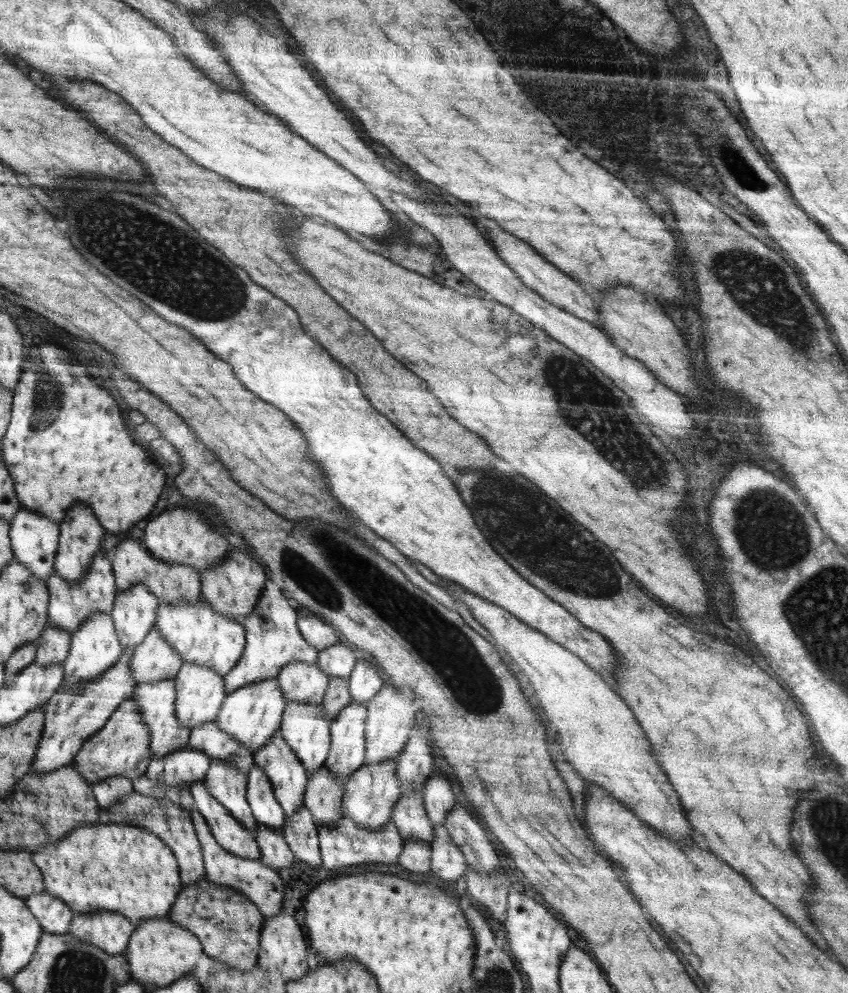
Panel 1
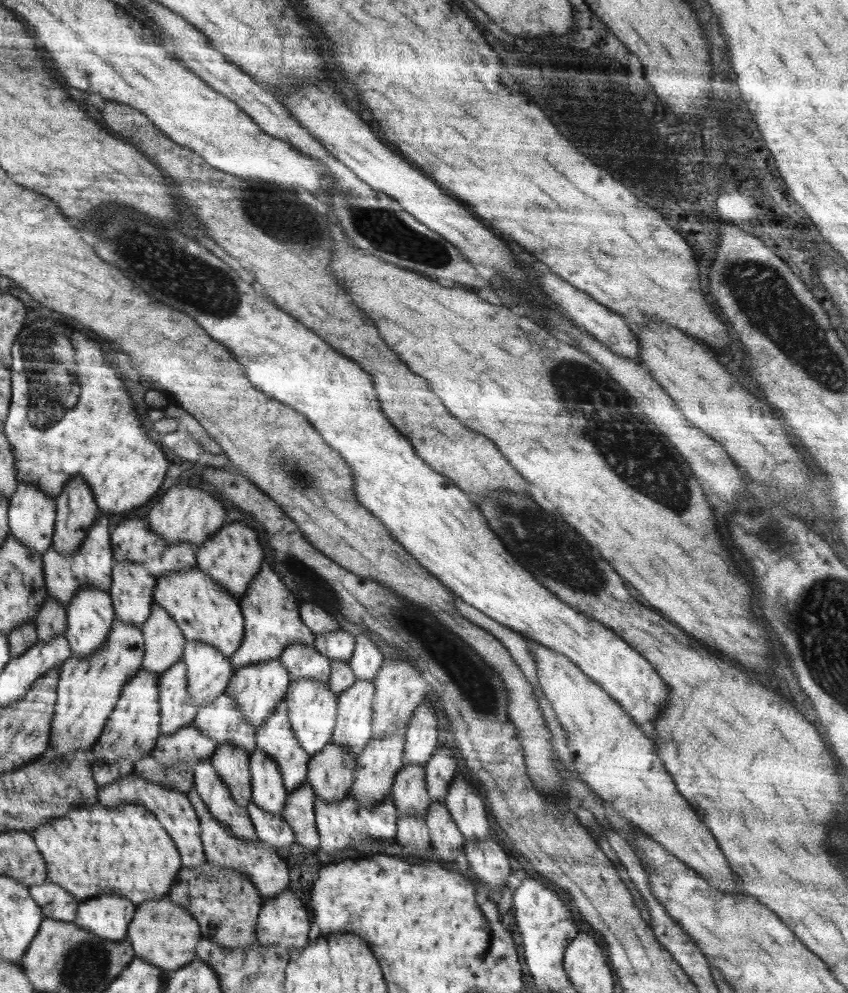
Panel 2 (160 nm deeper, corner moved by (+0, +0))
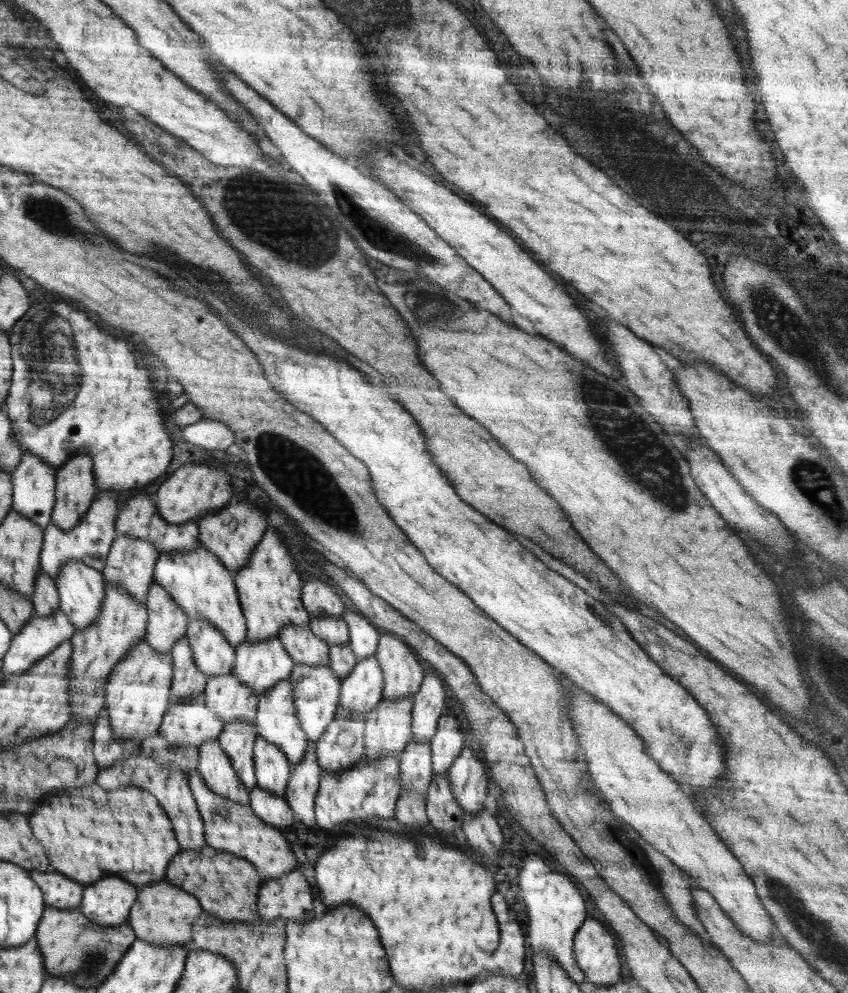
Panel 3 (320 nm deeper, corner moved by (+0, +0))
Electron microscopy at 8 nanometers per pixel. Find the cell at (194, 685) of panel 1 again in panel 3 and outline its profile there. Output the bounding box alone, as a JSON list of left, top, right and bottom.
[186,619,235,678]

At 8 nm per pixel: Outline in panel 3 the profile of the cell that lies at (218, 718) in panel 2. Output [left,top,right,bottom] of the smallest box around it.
[203,673,258,725]

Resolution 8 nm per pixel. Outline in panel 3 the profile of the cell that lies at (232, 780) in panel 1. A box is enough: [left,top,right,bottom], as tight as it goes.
[217,719,258,792]

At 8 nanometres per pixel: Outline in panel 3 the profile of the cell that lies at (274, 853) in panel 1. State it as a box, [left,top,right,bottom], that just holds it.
[249,785,295,831]

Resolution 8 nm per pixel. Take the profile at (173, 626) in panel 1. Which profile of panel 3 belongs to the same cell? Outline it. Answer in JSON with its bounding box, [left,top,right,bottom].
[153,542,247,648]

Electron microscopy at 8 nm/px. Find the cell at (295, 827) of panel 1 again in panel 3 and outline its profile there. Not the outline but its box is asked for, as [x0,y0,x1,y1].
[285,741,321,828]

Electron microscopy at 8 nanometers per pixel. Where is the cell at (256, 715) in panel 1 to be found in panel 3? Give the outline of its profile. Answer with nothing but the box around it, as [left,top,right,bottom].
[232,635,295,696]

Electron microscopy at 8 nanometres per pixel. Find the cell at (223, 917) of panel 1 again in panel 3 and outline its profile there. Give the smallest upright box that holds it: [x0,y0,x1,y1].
[166,846,262,923]

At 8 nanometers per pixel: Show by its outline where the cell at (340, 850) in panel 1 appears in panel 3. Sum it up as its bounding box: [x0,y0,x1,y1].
[315,755,400,828]

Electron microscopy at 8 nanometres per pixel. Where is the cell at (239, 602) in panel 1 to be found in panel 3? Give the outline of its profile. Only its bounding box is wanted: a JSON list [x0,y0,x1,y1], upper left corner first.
[197,502,269,572]

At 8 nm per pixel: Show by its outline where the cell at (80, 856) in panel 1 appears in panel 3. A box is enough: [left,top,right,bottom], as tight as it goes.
[28,784,181,888]

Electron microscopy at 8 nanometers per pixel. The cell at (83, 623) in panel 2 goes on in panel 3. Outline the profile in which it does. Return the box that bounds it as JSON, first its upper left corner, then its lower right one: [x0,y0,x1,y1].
[55,561,106,632]

